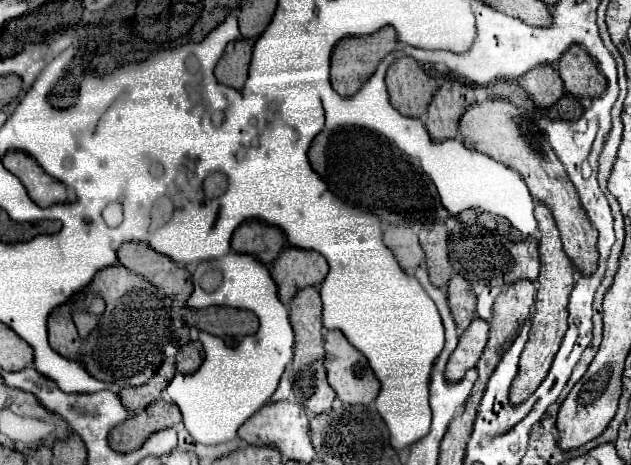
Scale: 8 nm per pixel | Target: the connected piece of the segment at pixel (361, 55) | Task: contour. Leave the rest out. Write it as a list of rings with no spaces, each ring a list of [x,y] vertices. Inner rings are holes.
[[[390,26],[378,30],[376,34],[370,34],[370,36],[344,38],[342,42],[338,42],[336,48],[334,48],[334,52],[332,52],[332,66],[330,66],[330,82],[332,82],[332,88],[340,96],[344,96],[344,98],[354,96],[364,86],[364,82],[374,74],[374,70],[378,68],[380,60],[396,48],[396,42],[398,42],[396,32]]]

